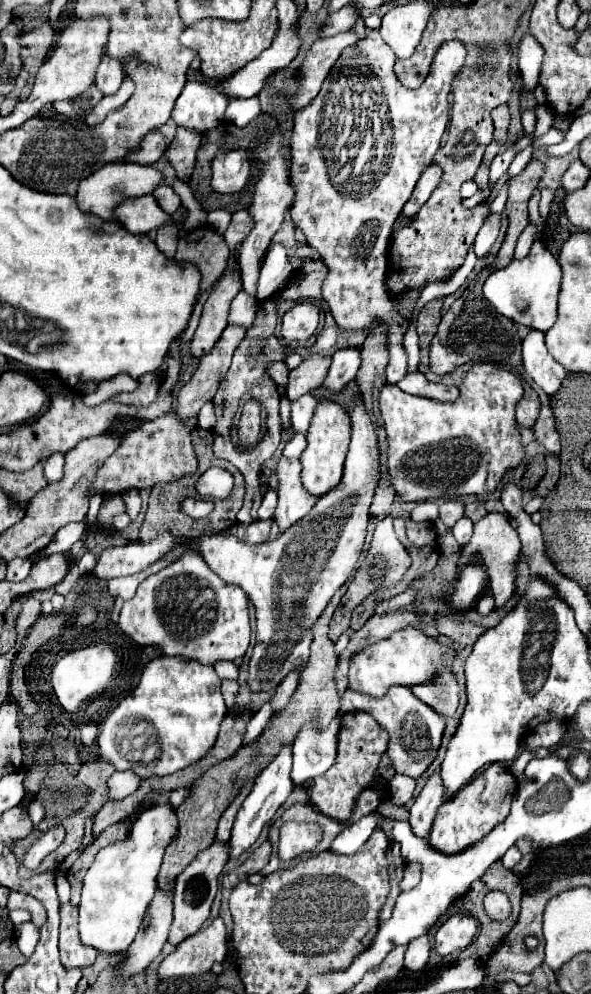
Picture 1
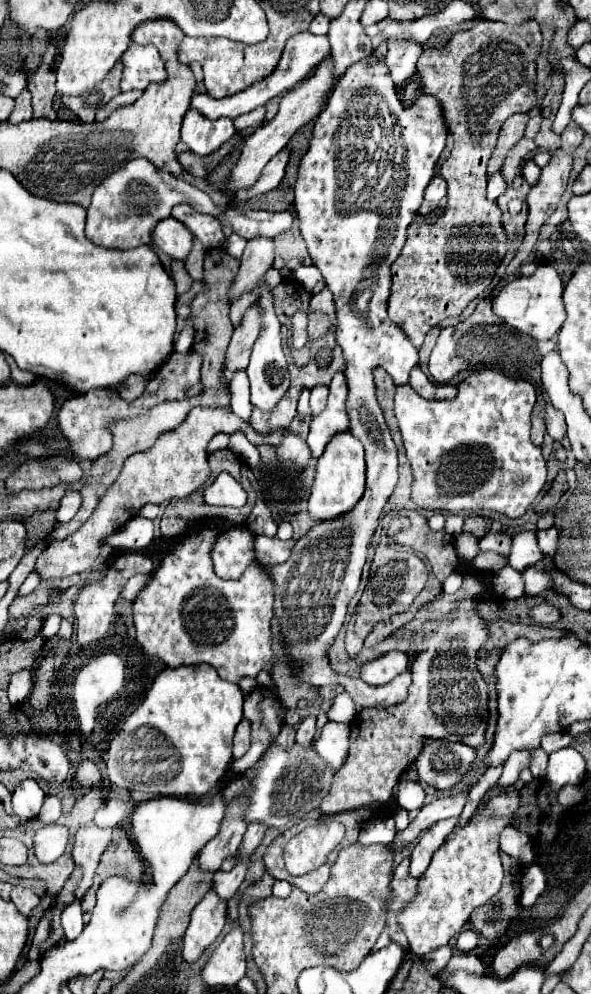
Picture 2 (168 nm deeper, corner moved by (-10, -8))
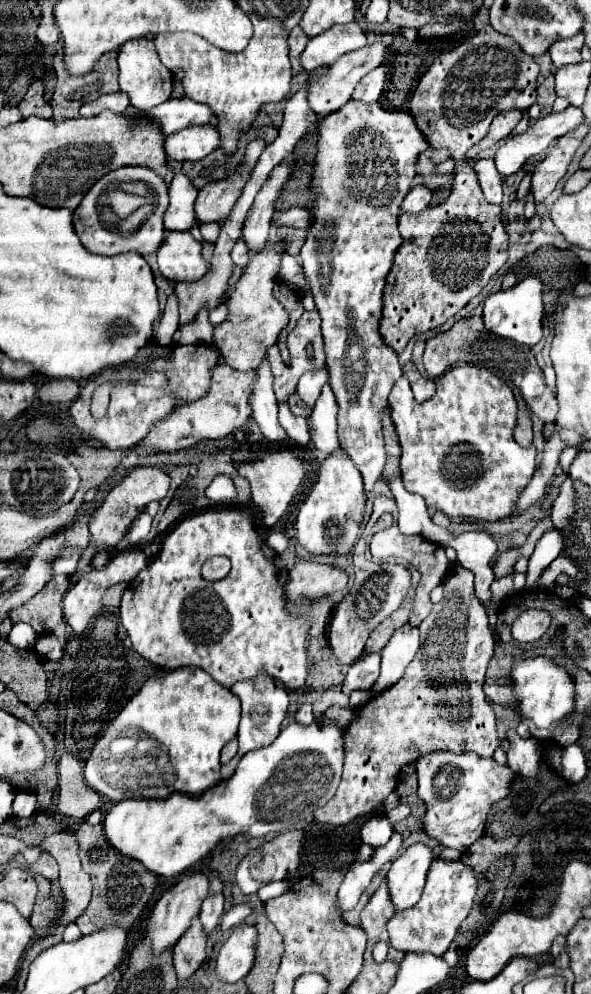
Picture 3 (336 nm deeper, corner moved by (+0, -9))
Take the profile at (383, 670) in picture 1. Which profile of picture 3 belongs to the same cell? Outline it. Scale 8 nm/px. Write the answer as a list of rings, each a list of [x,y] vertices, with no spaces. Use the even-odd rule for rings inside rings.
[[[363,654],[357,658],[343,682],[343,692],[351,694],[355,690],[369,690],[379,676],[379,664],[381,664],[381,654]]]

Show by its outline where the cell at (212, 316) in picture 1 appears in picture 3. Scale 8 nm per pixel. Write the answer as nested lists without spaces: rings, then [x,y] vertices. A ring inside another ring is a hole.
[[[289,156],[289,160],[285,160],[285,164],[281,164],[281,168],[277,168],[277,172],[273,172],[273,176],[269,178],[269,184],[265,184],[265,188],[261,188],[261,192],[257,194],[257,200],[253,202],[251,210],[247,212],[241,238],[245,240],[251,254],[255,254],[267,246],[271,216],[275,212],[273,204],[281,192],[281,184],[285,184],[285,176],[289,176],[289,168],[291,168],[293,160],[295,158]]]

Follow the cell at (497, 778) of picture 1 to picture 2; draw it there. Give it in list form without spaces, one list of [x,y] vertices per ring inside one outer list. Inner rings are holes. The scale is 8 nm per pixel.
[[[507,787],[505,795],[497,795],[489,799],[489,803],[477,813],[477,817],[473,817],[453,839],[443,843],[443,847],[433,855],[431,865],[419,879],[415,899],[411,899],[411,903],[407,903],[407,907],[403,907],[403,911],[397,915],[397,923],[401,931],[407,935],[407,941],[415,955],[427,955],[429,951],[435,951],[441,945],[447,945],[451,937],[461,933],[473,909],[487,903],[487,899],[491,899],[501,889],[503,867],[501,867],[501,857],[499,857],[499,833],[507,825],[511,825],[511,817],[517,811],[517,807],[519,807],[519,793],[513,787]]]

